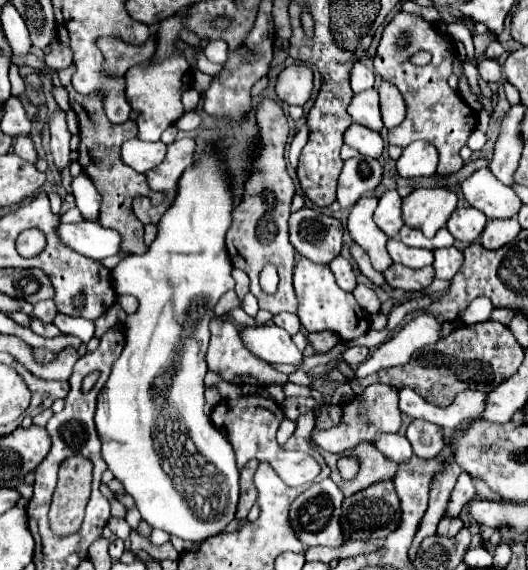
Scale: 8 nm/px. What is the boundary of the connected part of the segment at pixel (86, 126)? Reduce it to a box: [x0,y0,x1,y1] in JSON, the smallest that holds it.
[59,65,165,255]

